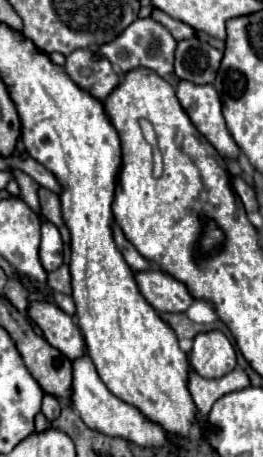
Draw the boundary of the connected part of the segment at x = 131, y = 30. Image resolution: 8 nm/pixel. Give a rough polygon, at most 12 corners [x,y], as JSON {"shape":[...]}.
{"shape":[[138,18],[94,58],[122,74],[166,76],[176,40],[160,22]]}

